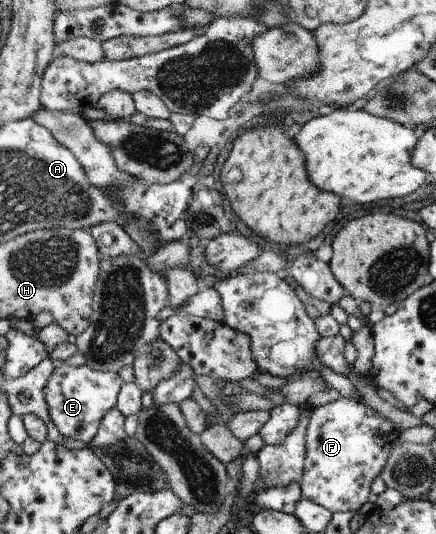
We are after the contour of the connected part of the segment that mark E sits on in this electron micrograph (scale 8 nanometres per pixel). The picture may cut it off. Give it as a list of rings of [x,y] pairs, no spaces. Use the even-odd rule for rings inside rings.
[[[67,362],[57,363],[44,388],[50,419],[63,437],[89,444],[95,438],[103,417],[115,408],[123,385],[119,373],[96,371],[87,364],[73,367]]]

